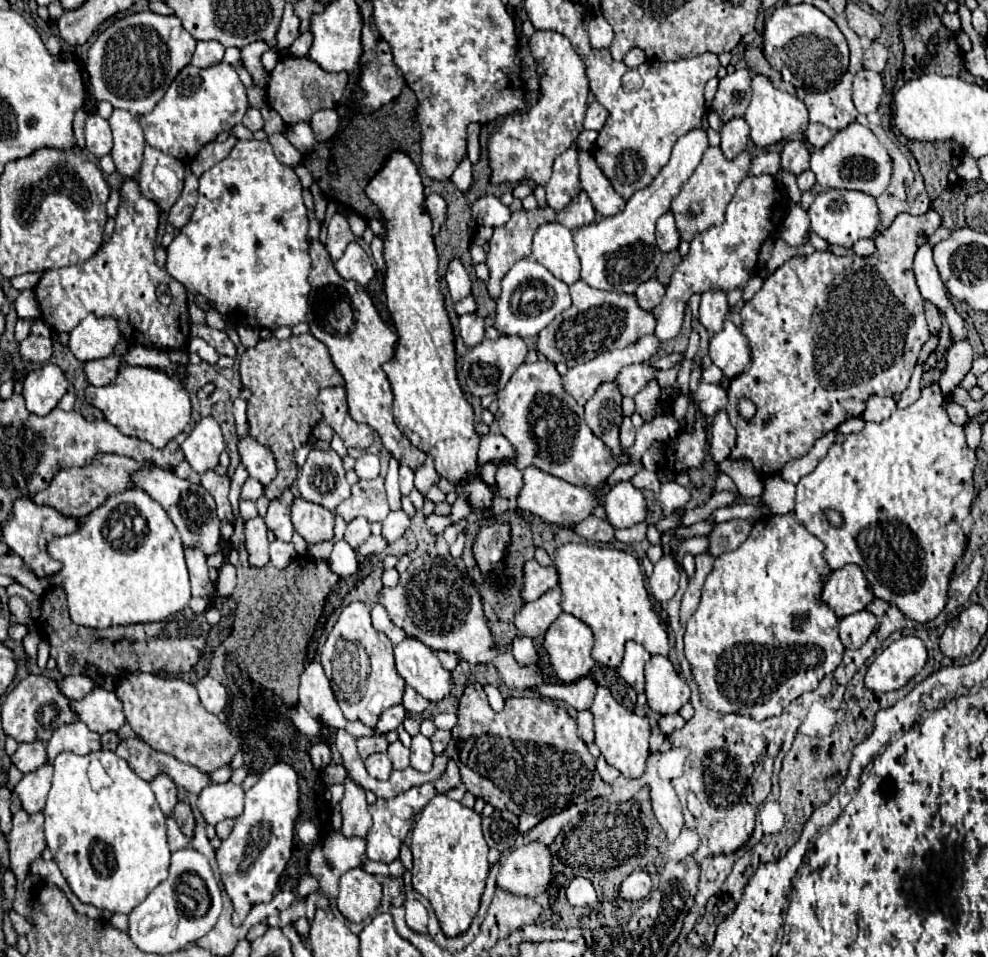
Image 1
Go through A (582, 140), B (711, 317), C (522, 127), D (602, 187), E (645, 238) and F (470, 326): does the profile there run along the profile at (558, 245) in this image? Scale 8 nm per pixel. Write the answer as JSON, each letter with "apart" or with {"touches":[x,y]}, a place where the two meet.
{"A":"apart","B":"apart","C":"apart","D":"apart","E":{"touches":[576,254]},"F":"apart"}

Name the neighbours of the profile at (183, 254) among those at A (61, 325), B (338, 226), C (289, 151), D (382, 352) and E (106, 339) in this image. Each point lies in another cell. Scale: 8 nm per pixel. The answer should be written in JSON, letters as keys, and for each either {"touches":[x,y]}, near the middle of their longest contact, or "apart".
{"A":{"touches":[176,279]},"B":"apart","C":{"touches":[275,155]},"D":{"touches":[308,281]},"E":"apart"}

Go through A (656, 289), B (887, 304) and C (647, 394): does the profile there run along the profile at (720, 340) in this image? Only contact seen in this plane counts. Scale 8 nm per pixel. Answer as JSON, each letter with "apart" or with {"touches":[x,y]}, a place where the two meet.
{"A":"apart","B":{"touches":[749,351]},"C":"apart"}

